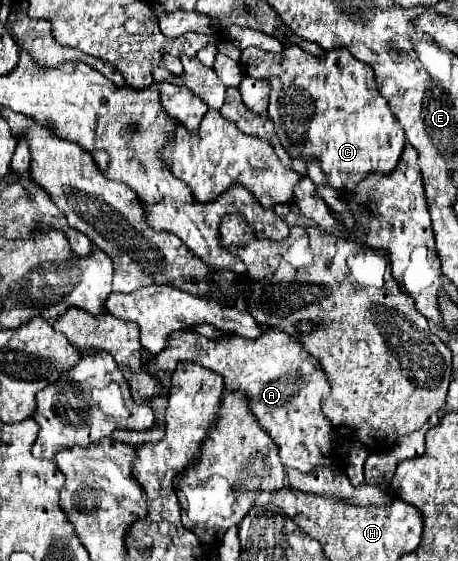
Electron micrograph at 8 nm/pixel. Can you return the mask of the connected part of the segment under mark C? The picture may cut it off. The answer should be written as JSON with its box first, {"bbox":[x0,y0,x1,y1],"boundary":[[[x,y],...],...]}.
{"bbox":[241,45,405,191],"boundary":[[[283,45],[283,51],[277,55],[261,49],[245,49],[241,53],[241,69],[245,75],[269,81],[269,117],[275,123],[281,145],[291,157],[319,161],[327,173],[327,187],[351,191],[369,173],[379,171],[389,175],[399,163],[405,145],[405,133],[389,111],[387,101],[381,97],[373,69],[363,61],[357,61],[347,49],[331,49],[323,51],[321,55],[311,55],[299,45]]]}

